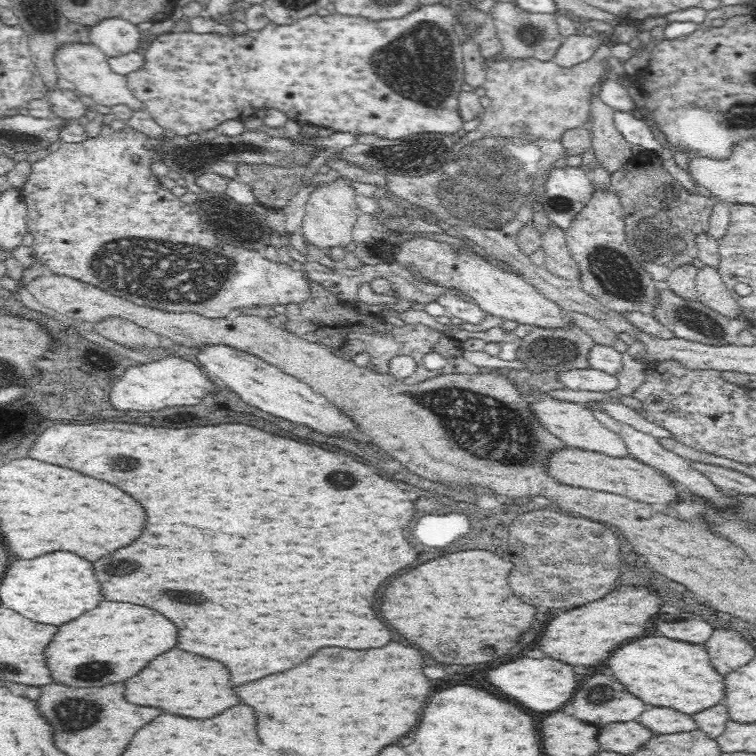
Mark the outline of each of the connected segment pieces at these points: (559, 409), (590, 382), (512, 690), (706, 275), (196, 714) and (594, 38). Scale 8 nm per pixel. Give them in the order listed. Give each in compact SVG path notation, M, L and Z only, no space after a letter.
M541 395L536 400L538 418L542 418L544 428L548 429L554 436L563 440L570 448L579 448L598 452L612 458L626 458L629 456L626 445L622 439L609 428L606 428L594 415L594 411L585 405L563 402L550 395Z
M599 369L570 370L560 376L560 380L572 390L590 390L590 392L608 392L614 390L619 381L617 376L606 374Z
M518 658L512 662L498 664L490 670L482 672L482 682L486 682L490 688L494 688L500 696L506 700L512 700L514 704L534 710L534 712L554 712L565 710L576 686L576 674L573 668L567 664L551 658Z
M702 266L697 269L695 288L698 301L727 318L743 317L740 305L727 290L718 269Z
M182 650L162 652L122 684L122 696L126 702L160 708L162 712L178 714L184 718L208 718L224 710L224 706L238 704L232 688L228 686L228 672L224 672L224 666L220 666L220 662L208 662L206 658Z
M594 32L590 36L586 34L574 34L567 36L562 40L562 45L552 56L552 61L556 64L562 64L564 67L572 66L573 64L578 64L579 62L584 62L592 55L604 42L605 32Z

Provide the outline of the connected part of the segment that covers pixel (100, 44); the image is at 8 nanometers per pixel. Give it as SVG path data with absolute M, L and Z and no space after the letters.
M105 18L89 27L90 42L106 56L124 56L129 52L142 51L147 44L145 32L122 18Z

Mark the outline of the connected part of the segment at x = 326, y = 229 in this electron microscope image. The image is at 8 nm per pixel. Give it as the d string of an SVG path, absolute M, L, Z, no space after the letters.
M337 175L331 183L320 185L308 196L302 216L301 238L308 246L314 246L318 250L331 250L350 247L354 242L352 233L360 215L356 203L355 189L347 183L347 180Z

